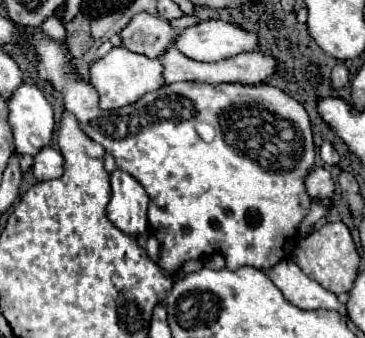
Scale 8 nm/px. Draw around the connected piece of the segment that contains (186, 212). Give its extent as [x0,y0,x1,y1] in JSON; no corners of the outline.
[29,34,315,276]

